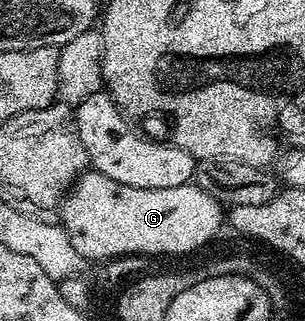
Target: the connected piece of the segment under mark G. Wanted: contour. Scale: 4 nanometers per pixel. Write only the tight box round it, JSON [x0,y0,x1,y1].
[59,169,223,261]

